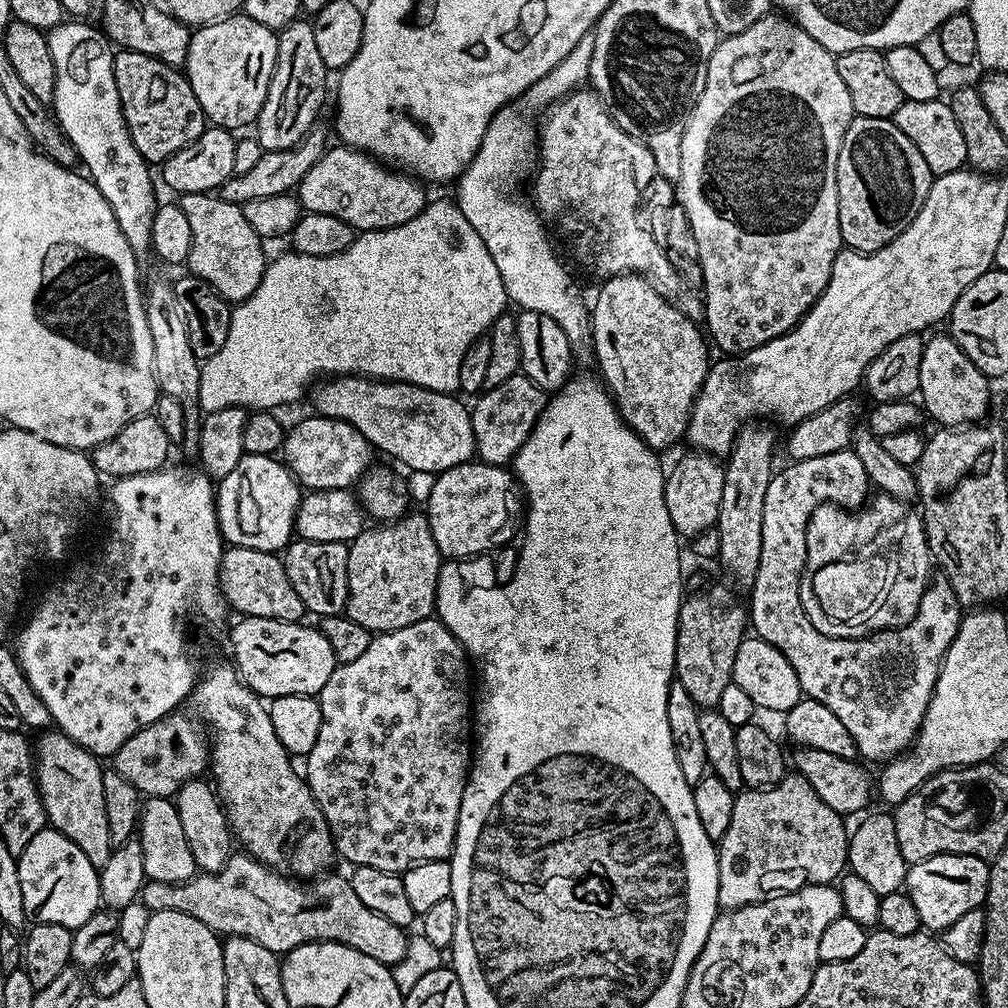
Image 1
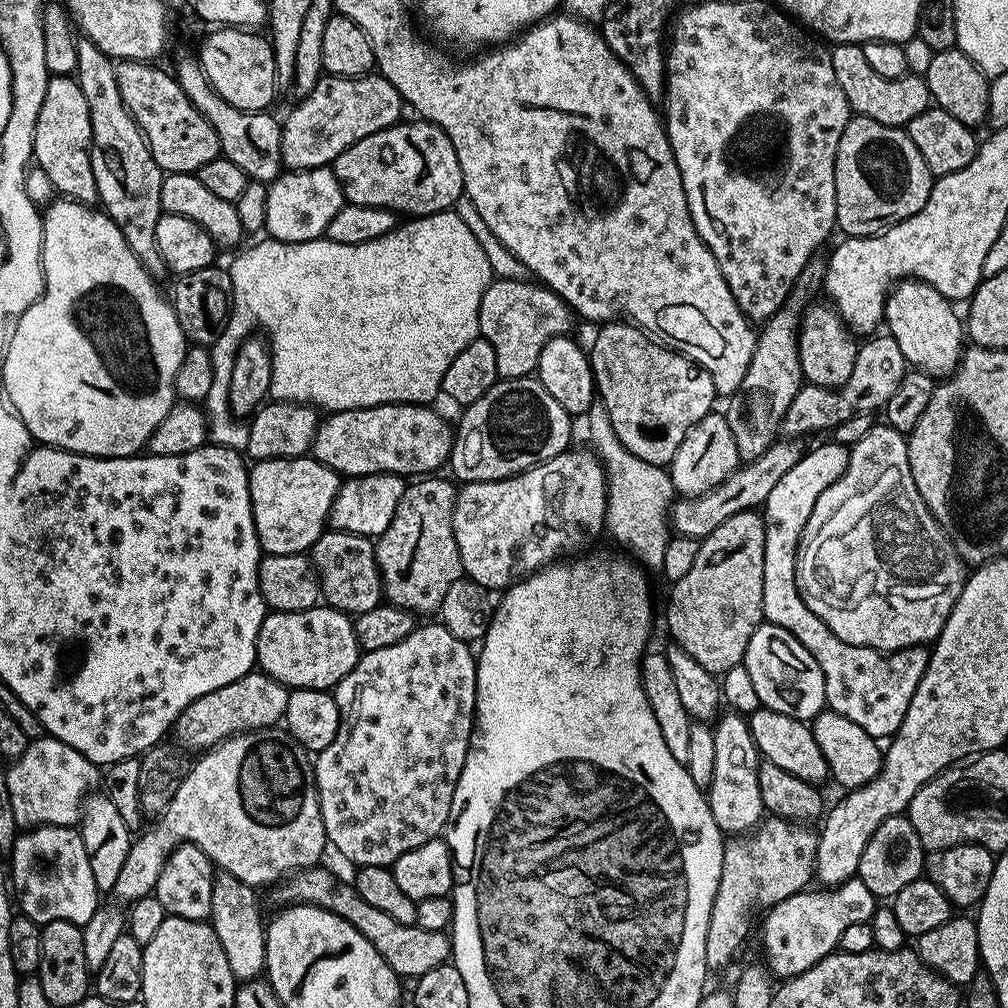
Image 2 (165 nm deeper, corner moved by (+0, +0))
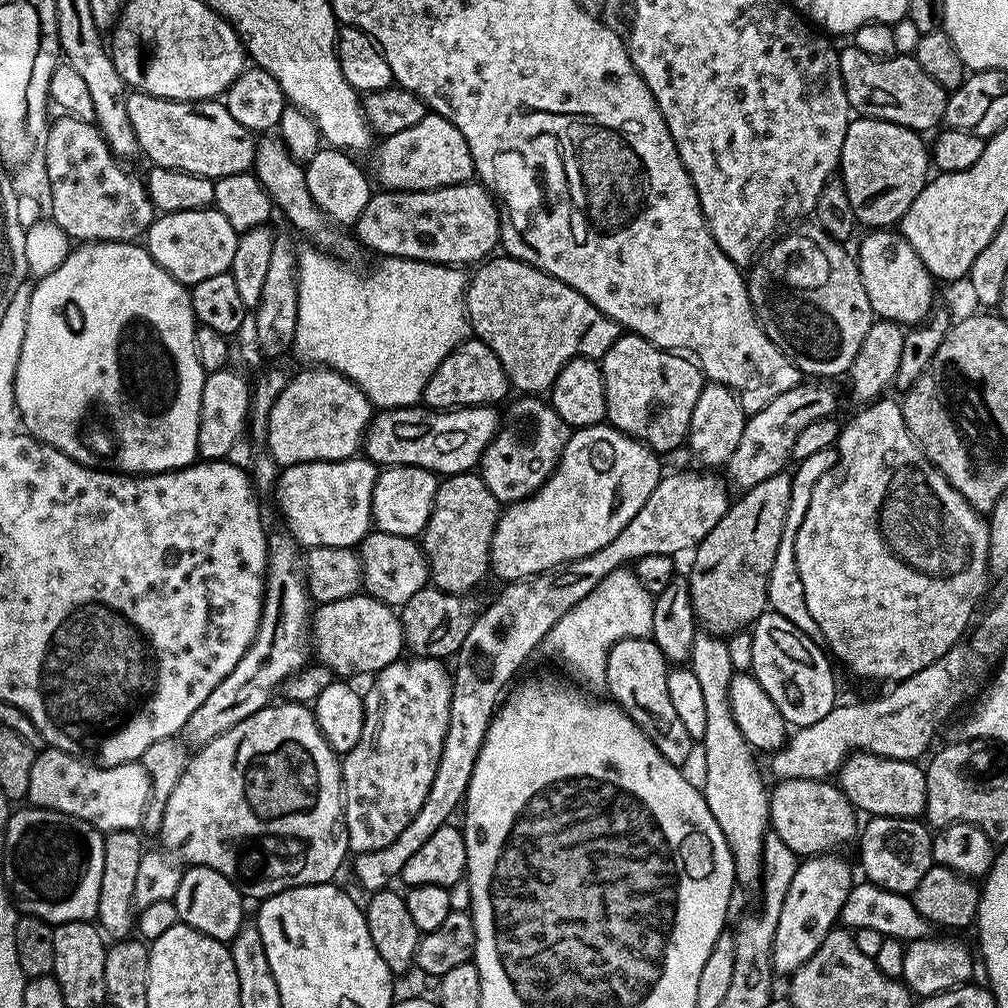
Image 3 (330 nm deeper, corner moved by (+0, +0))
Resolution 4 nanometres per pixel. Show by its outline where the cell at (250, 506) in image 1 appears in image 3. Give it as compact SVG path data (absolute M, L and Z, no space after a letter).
M367 458L289 464L277 475L274 492L280 495L286 531L301 549L334 546L355 549L373 527L372 491L377 465Z

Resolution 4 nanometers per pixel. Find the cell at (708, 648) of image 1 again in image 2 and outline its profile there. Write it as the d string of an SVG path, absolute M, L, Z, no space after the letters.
M749 510L734 514L730 518L726 518L726 522L722 522L722 526L718 526L712 533L700 540L700 549L697 552L697 557L694 558L694 564L690 566L690 572L680 581L671 585L672 597L668 600L668 632L672 635L671 639L676 644L682 646L682 650L686 650L686 654L690 654L690 658L694 658L703 668L710 670L710 674L714 674L718 678L723 677L724 673L729 672L734 666L744 663L746 646L750 646L750 638L754 634L754 630L758 630L758 626L764 620L764 607L762 606L762 574L764 573L765 542L764 517L759 511Z

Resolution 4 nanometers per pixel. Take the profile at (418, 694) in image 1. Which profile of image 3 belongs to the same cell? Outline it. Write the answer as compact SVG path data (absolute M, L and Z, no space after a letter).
M412 656L401 658L390 666L386 666L380 672L371 677L372 685L363 689L364 721L362 722L362 738L358 738L358 746L354 750L343 753L340 765L340 782L342 785L342 803L344 805L344 825L348 831L348 847L353 853L373 852L382 850L382 846L390 846L410 822L422 810L422 802L426 802L426 796L430 794L430 786L434 783L434 774L438 771L438 760L442 758L442 744L446 742L446 726L450 722L450 698L452 694L453 673L444 660L434 660L430 656Z

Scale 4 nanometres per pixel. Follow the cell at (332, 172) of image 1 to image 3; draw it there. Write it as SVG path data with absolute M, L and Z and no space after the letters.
M435 114L424 116L422 122L406 130L398 130L398 134L383 137L375 145L375 152L376 176L380 179L379 187L384 190L425 192L467 184L476 175L474 158L470 158L470 146L466 146L466 138L462 138L458 126Z

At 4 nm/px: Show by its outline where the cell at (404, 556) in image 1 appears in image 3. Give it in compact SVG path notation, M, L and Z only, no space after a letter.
M475 471L459 472L443 477L436 486L436 501L427 526L422 533L422 547L430 565L430 580L443 592L471 593L475 584L480 584L490 572L490 542L500 517L502 505L490 494L490 486Z

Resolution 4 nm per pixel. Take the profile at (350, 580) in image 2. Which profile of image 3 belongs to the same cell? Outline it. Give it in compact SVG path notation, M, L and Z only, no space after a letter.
M372 530L360 541L358 555L362 566L363 591L384 604L402 606L410 602L418 590L429 587L428 558L423 547L413 537Z

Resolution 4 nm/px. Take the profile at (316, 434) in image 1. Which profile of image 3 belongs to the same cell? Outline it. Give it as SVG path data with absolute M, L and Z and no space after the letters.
M427 406L380 410L368 423L362 452L377 466L418 466L441 477L471 472L498 431L497 409L492 406L437 410Z

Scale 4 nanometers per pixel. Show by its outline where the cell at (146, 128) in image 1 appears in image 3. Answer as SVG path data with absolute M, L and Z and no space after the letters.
M132 90L126 114L130 114L130 126L134 126L140 152L148 155L157 168L198 174L215 182L226 174L249 171L254 162L257 137L219 99L167 100Z

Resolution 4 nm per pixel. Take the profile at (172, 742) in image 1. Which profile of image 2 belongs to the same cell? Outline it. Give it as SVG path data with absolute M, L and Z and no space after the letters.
M253 670L247 672L238 682L222 686L210 694L202 694L176 720L174 736L188 752L203 754L209 748L215 748L223 740L238 736L241 732L254 732L258 728L275 728L286 714L286 702L290 689L282 682L270 678L265 672Z

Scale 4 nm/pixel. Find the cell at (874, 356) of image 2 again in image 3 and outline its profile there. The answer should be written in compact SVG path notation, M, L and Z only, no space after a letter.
M802 382L786 394L778 394L778 398L770 402L770 406L762 406L762 410L751 413L745 419L742 439L734 449L734 454L730 454L726 465L727 479L733 485L736 483L740 490L747 490L758 486L758 482L785 471L789 467L787 464L790 464L798 434L802 434L802 430L806 430L810 422L832 416L835 408L836 392L824 384Z

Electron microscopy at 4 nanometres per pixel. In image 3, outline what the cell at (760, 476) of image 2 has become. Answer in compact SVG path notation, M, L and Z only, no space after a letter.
M700 472L661 475L658 486L654 486L654 494L646 498L646 506L642 506L642 510L630 518L614 542L602 546L602 550L586 558L559 564L528 580L505 583L492 604L477 613L470 633L466 634L465 641L454 657L456 668L454 664L446 742L442 744L442 758L438 760L438 771L434 774L434 783L430 786L426 802L422 802L422 810L414 822L410 822L410 826L406 826L406 830L402 830L402 834L390 842L390 846L382 846L382 850L373 852L357 852L351 861L352 872L357 882L365 888L365 893L381 892L389 887L393 883L391 880L395 881L399 877L402 866L406 866L412 855L430 839L430 834L449 823L455 812L457 815L470 786L470 774L474 774L474 762L478 762L482 742L507 689L506 684L517 679L516 671L527 662L528 655L539 644L541 647L547 641L548 632L558 622L558 618L562 618L566 610L578 606L578 602L582 602L582 598L586 598L586 594L590 594L590 590L594 590L602 578L606 578L606 574L625 567L629 562L638 561L646 555L676 558L679 552L687 548L688 551L695 549L728 513L729 485L725 477L720 476L703 476Z

